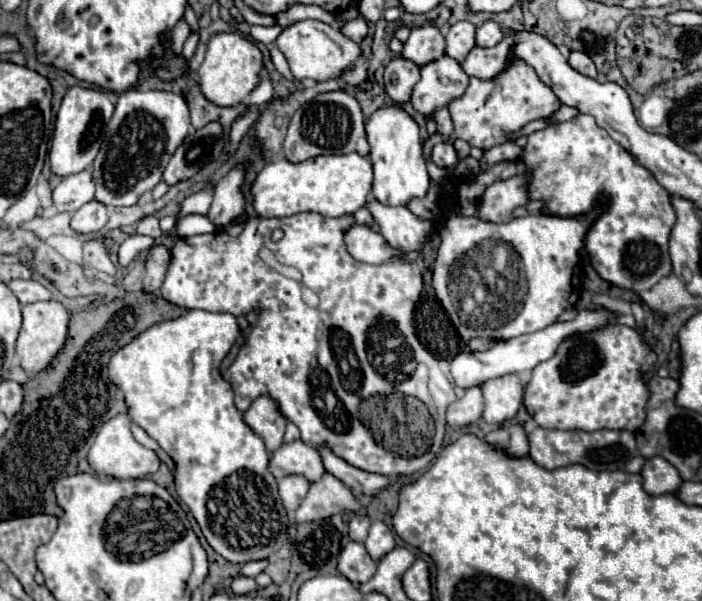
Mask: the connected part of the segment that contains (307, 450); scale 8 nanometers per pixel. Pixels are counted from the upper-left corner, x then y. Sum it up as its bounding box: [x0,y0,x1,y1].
[271,439,325,483]

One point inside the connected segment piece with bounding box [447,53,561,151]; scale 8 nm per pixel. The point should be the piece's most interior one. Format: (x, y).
(488, 111)

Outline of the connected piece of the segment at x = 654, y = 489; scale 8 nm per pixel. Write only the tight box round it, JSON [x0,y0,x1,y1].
[641,457,681,495]

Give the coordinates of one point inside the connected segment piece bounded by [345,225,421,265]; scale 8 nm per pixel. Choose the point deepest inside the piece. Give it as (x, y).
(364, 244)

